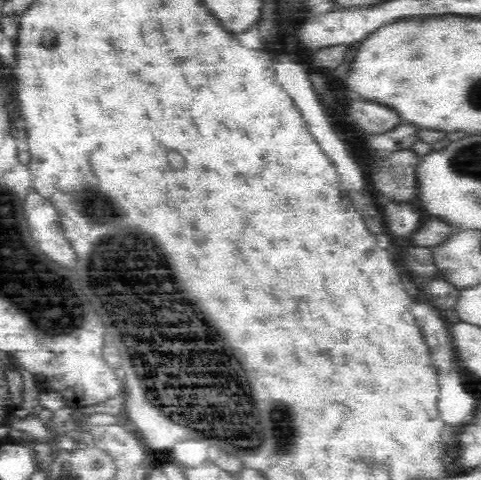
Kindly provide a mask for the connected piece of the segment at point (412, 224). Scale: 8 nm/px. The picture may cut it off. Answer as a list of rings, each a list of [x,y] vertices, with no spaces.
[[[407,202],[387,203],[383,209],[383,217],[387,223],[389,235],[393,235],[395,239],[397,237],[410,239],[411,235],[421,229],[421,223],[425,220],[423,213]]]

